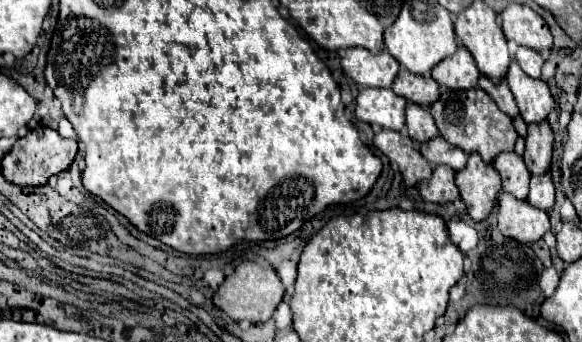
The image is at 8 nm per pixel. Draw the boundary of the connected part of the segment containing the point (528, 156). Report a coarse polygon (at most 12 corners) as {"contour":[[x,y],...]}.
{"contour":[[549,122],[529,124],[525,164],[531,174],[545,174],[553,156]]}

